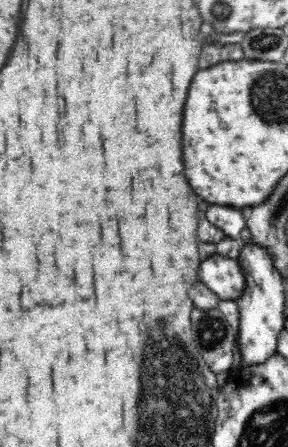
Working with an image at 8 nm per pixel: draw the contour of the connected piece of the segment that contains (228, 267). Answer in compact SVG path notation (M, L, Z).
M212 254L200 260L198 279L221 300L237 300L244 290L244 275L238 260Z

